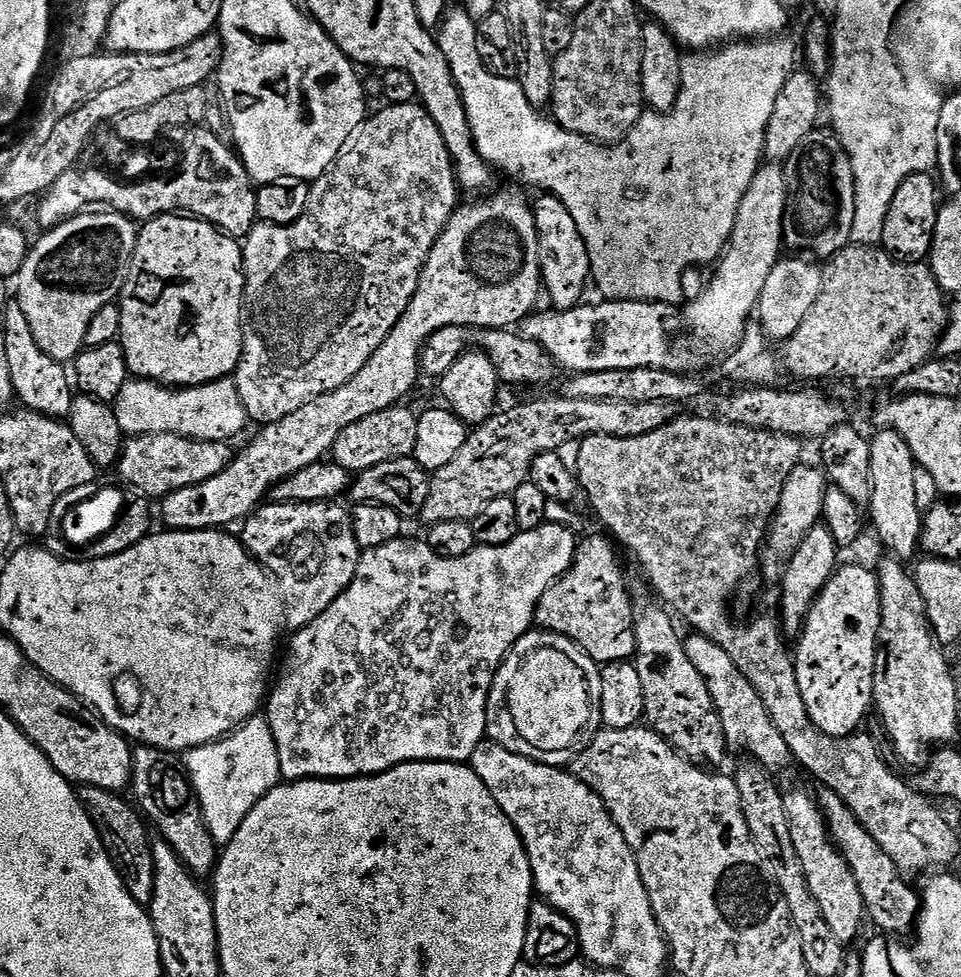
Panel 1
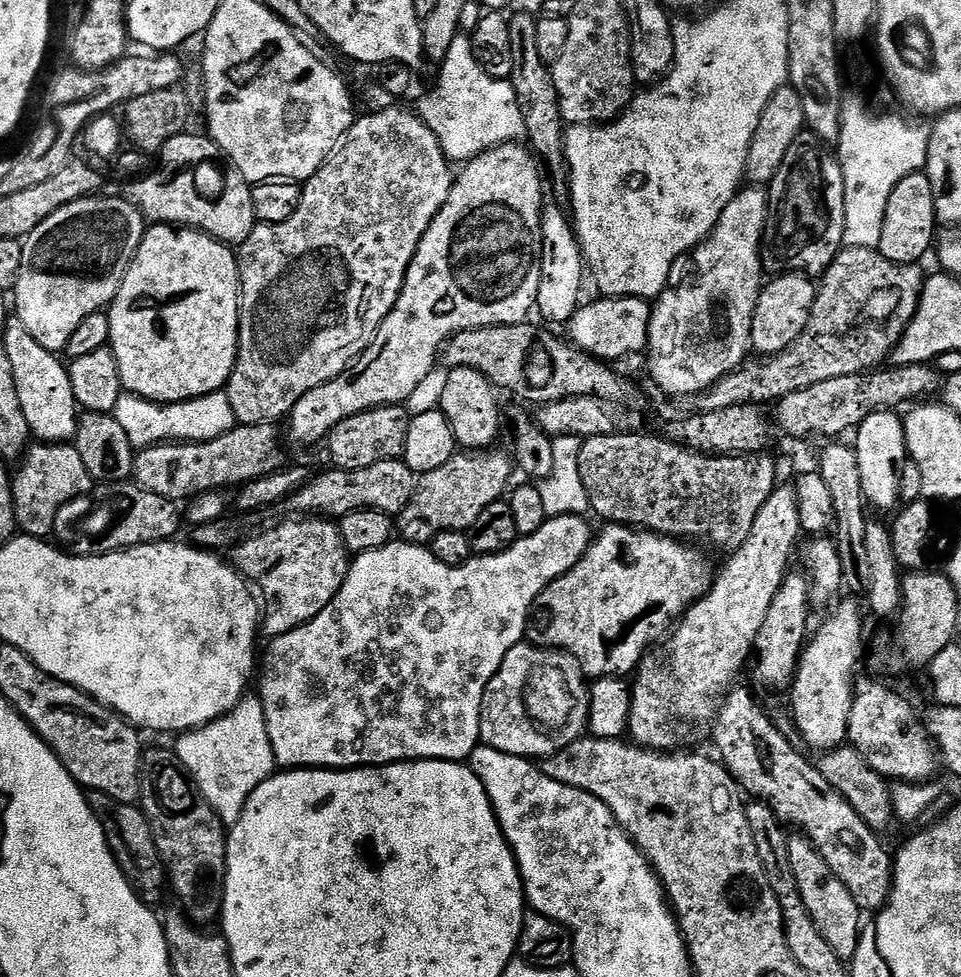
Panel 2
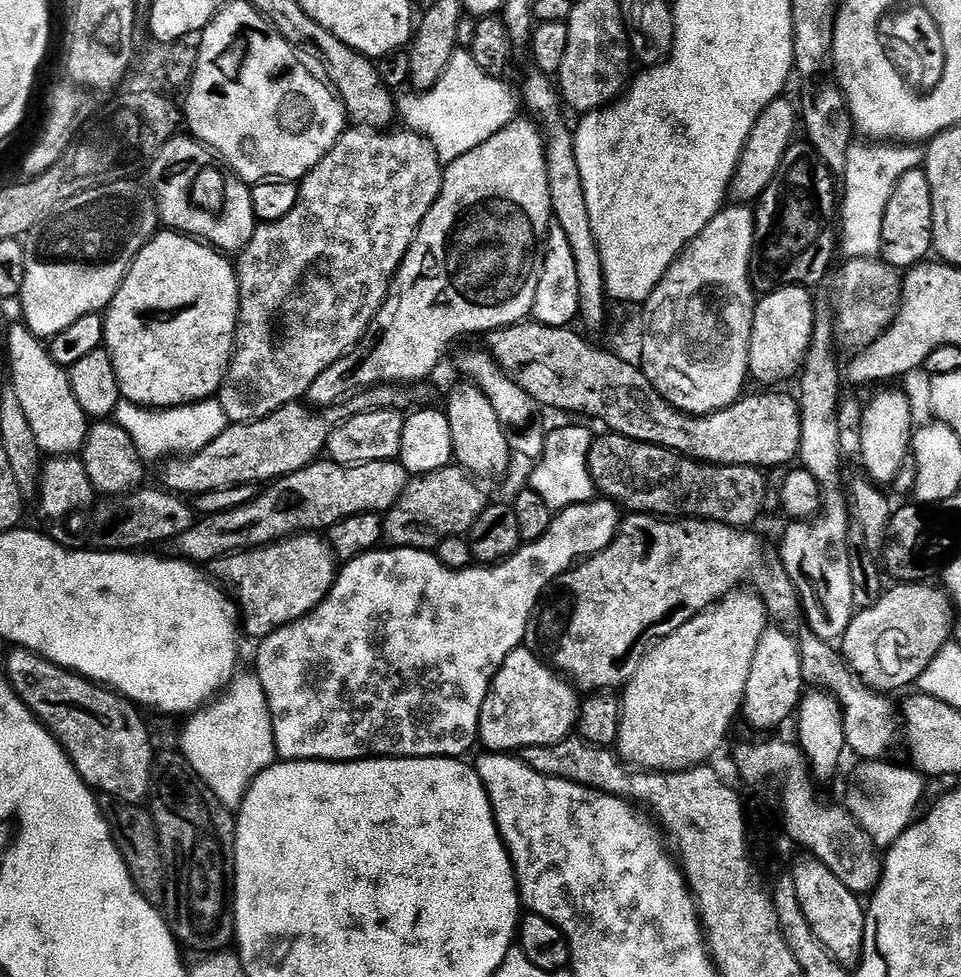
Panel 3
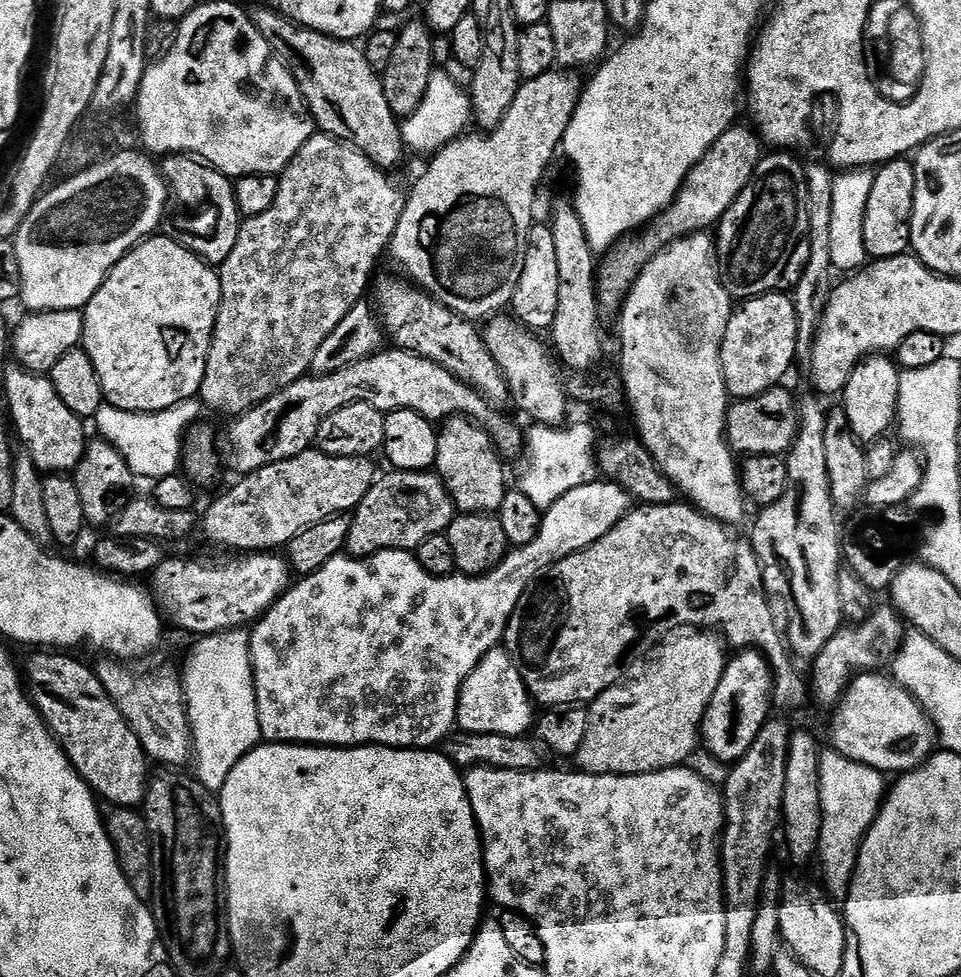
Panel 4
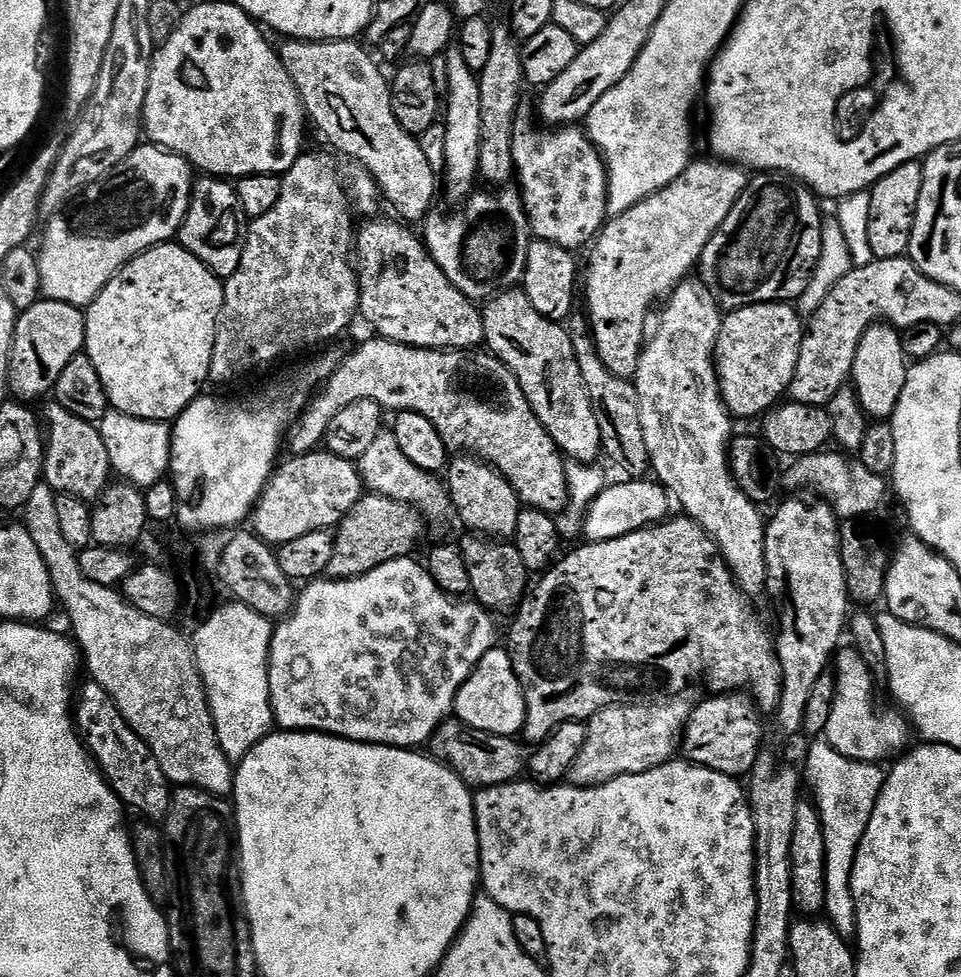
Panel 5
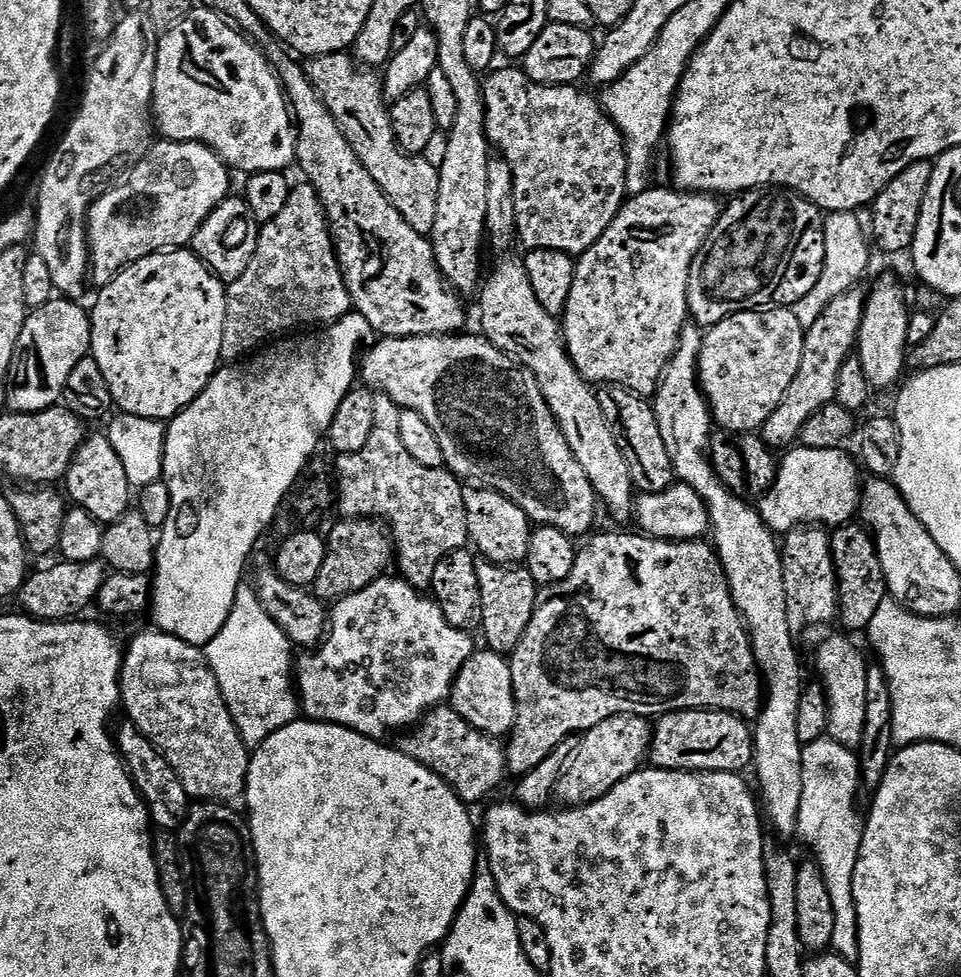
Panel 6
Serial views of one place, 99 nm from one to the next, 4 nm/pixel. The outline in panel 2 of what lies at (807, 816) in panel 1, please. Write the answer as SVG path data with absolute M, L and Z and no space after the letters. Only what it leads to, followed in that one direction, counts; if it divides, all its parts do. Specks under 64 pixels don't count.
M792 850L790 851L790 862L792 863L792 872L796 876L796 884L800 888L800 896L820 933L826 938L826 942L834 950L834 954L838 954L840 960L851 961L856 955L862 935L860 905L850 894L846 885L838 877L832 875L828 864L821 858L819 852Z

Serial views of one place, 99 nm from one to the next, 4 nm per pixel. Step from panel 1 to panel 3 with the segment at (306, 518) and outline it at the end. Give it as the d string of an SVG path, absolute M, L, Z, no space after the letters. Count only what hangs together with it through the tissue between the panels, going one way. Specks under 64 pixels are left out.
M297 534L267 548L233 552L215 561L215 579L234 597L243 635L245 632L253 636L253 641L262 641L282 626L301 620L328 597L338 575L338 564L331 547L320 539L316 534Z

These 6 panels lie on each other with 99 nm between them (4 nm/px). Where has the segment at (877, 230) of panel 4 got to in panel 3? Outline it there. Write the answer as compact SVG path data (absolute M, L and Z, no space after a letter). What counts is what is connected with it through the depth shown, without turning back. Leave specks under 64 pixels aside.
M911 168L896 184L894 194L890 194L890 200L886 206L886 214L882 218L882 259L885 264L897 270L915 268L917 264L927 261L933 251L932 242L932 195L930 194L930 182L928 176L920 168Z

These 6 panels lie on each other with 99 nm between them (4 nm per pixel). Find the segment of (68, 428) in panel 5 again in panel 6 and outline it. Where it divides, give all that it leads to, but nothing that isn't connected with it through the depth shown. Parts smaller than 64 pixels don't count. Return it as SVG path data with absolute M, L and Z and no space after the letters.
M89 435L80 445L72 460L68 463L68 470L62 477L62 484L68 487L67 499L73 505L86 510L101 526L113 524L129 511L128 499L134 495L130 487L126 472L122 470L121 459L114 454L107 435Z

